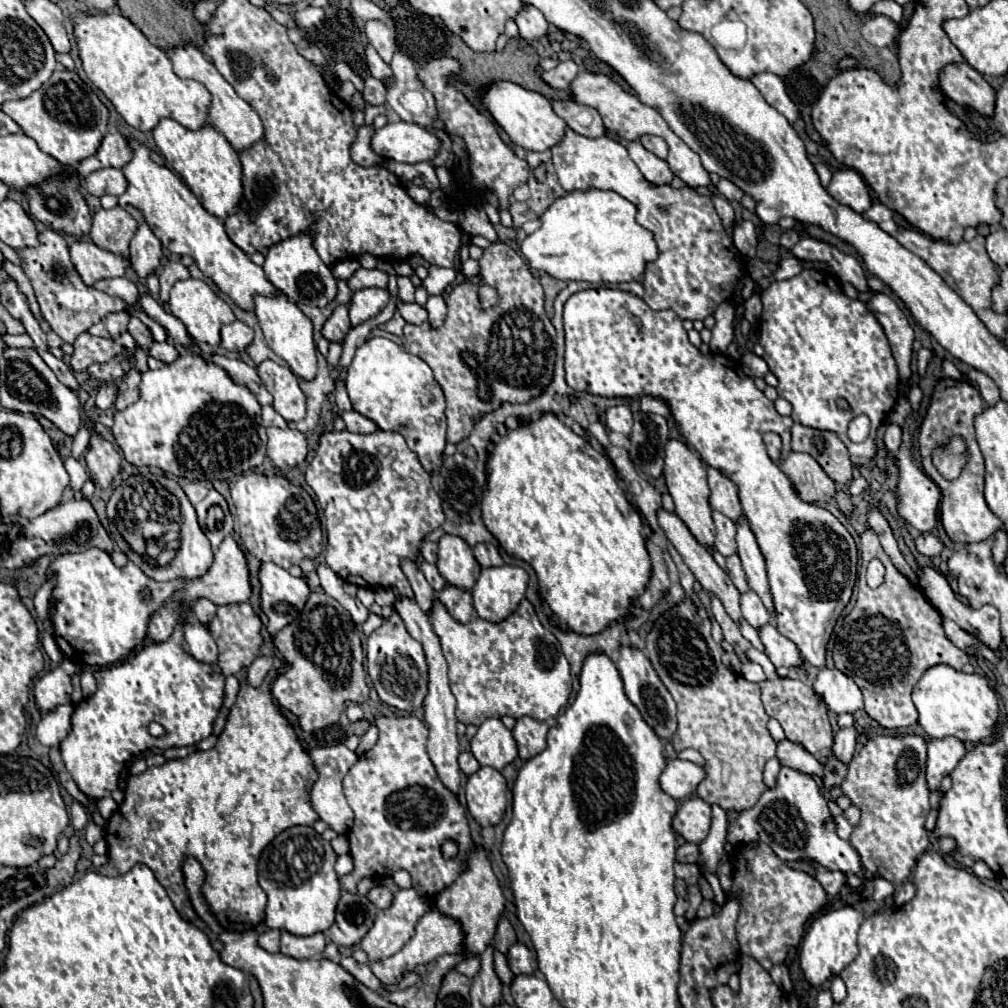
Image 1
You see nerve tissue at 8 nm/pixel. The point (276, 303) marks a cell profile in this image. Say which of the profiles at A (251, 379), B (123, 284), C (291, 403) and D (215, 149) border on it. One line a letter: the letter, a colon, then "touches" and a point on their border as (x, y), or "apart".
A: apart
B: apart
C: touches (293, 372)
D: apart

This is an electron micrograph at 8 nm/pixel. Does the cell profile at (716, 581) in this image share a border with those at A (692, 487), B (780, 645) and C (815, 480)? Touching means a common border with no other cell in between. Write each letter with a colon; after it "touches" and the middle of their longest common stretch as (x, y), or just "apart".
A: touches (691, 534)
B: apart
C: apart

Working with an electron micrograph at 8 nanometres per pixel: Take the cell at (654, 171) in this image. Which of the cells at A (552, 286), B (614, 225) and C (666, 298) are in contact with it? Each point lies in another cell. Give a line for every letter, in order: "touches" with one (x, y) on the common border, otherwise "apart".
A: apart
B: apart
C: touches (641, 172)

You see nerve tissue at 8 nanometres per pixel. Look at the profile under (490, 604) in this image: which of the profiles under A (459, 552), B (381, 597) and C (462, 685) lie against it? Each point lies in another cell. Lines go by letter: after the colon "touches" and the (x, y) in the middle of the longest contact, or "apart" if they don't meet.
A: touches (476, 580)
B: apart
C: touches (501, 620)

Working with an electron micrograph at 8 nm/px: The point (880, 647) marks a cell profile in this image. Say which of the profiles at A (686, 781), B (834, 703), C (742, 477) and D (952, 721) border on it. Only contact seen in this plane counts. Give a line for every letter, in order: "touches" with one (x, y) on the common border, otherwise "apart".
A: apart
B: touches (854, 684)
C: touches (855, 582)
D: touches (918, 680)

